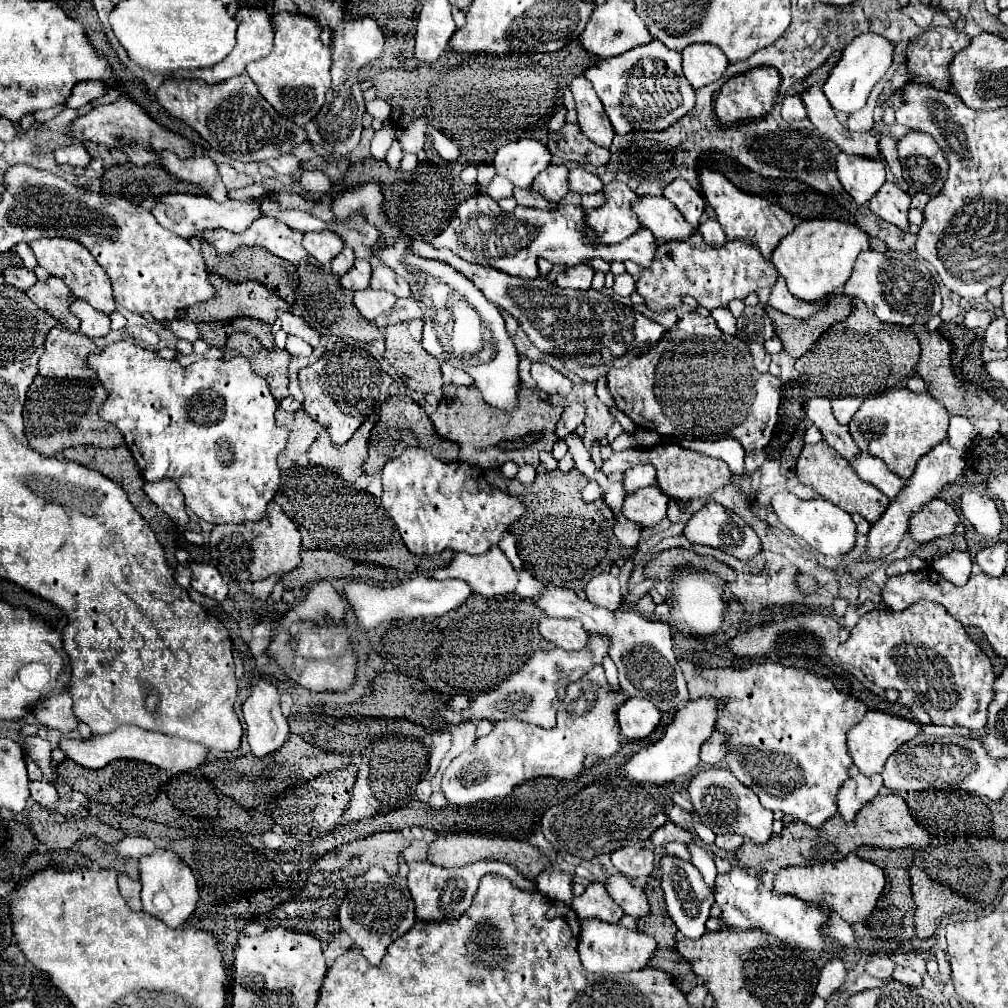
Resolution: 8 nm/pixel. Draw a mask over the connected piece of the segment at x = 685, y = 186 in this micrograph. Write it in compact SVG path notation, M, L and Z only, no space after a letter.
M678 178L674 182L670 182L664 190L664 196L682 212L682 216L692 224L698 226L700 224L700 216L704 212L704 198L702 194L692 188L686 180Z

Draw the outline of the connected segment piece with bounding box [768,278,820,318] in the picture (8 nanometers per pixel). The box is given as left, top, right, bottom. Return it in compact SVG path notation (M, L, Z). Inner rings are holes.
M782 278L776 280L772 294L768 298L768 306L776 308L788 316L794 316L794 318L808 318L808 316L816 314L816 310L820 310L820 304L804 304L804 302L792 298L792 294L788 292Z

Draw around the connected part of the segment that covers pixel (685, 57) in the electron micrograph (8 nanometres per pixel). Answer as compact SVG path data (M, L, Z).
M690 44L682 50L682 70L694 90L720 80L726 66L726 56L712 44Z

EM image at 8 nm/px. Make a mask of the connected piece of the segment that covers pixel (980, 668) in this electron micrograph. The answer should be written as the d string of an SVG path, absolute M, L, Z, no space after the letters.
M918 602L902 612L888 608L866 612L860 622L850 630L850 638L838 646L838 658L846 664L860 668L870 682L882 688L896 688L900 692L900 704L920 704L932 724L938 726L966 726L972 730L984 728L988 718L988 704L992 700L992 684L996 672L988 656L970 640L960 622L956 622L944 606L936 602Z

